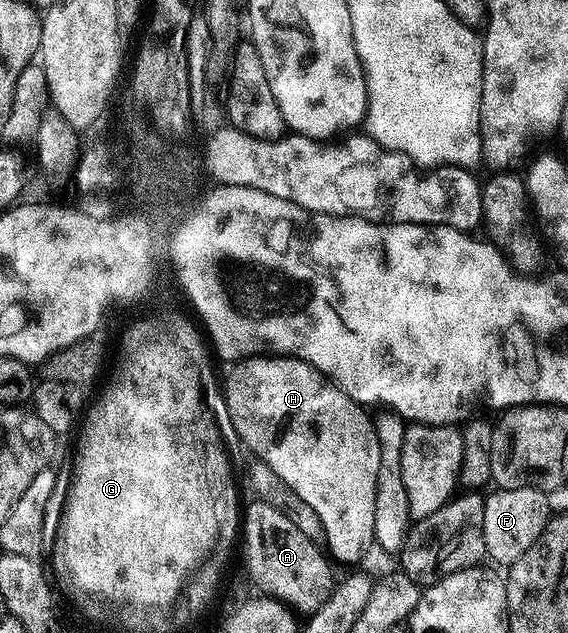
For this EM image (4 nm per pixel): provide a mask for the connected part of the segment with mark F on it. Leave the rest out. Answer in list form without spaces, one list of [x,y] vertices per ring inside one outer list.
[[[498,488],[494,493],[486,496],[484,506],[484,546],[486,555],[495,565],[503,564],[509,566],[516,562],[540,538],[540,534],[545,530],[546,523],[550,521],[551,511],[549,508],[549,498],[547,493],[540,488]]]

